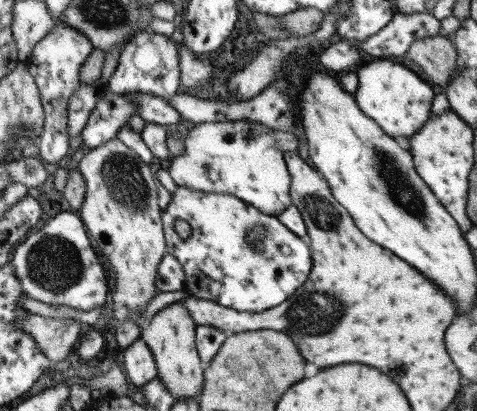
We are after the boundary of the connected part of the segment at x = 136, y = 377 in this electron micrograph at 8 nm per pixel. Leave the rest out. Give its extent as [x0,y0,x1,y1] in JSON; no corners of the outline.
[122,336,157,387]

